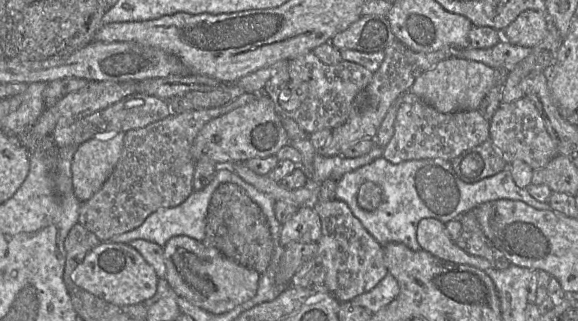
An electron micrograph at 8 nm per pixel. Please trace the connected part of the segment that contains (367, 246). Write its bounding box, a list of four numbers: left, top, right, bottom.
[313,200,388,302]

